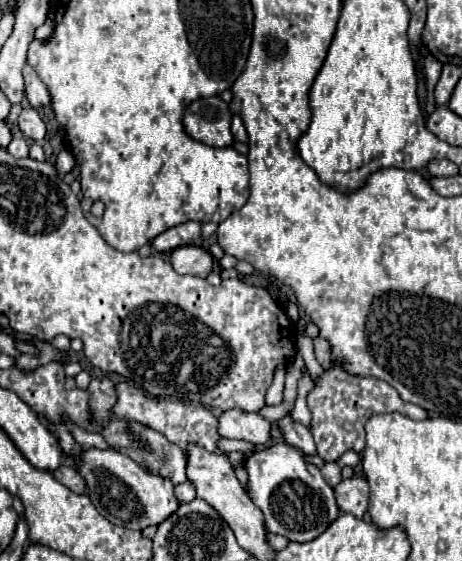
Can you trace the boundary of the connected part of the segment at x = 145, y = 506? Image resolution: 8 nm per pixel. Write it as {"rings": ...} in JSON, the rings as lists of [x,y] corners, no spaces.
{"rings":[[[91,447],[83,451],[79,473],[87,481],[87,495],[91,497],[93,505],[113,525],[143,531],[149,525],[161,525],[179,509],[179,499],[173,491],[175,485],[169,479],[153,475],[147,469],[141,469],[133,459],[115,449],[103,451]]]}

